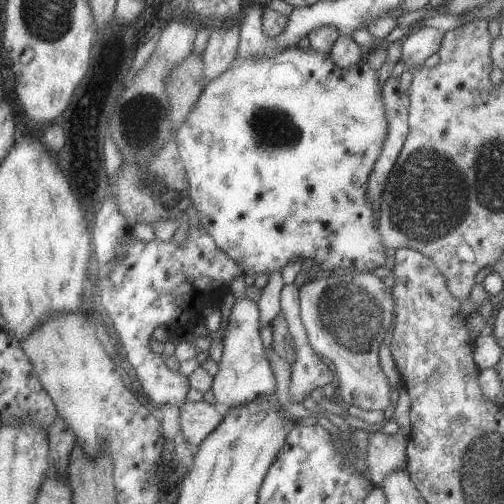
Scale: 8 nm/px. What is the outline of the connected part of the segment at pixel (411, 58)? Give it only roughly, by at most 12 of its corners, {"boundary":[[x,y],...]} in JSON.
{"boundary":[[421,27],[406,36],[400,60],[422,66],[438,52],[444,32]]}

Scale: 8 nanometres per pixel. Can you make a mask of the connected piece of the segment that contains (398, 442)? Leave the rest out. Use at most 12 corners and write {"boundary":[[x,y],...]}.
{"boundary":[[367,432],[369,480],[406,470],[407,437],[400,432]]}

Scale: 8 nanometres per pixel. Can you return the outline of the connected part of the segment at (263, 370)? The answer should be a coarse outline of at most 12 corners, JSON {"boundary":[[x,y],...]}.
{"boundary":[[237,298],[211,390],[225,408],[275,392],[259,309]]}

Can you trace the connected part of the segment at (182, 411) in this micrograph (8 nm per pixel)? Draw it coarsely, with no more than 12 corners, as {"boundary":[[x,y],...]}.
{"boundary":[[203,399],[178,406],[182,439],[198,445],[223,420]]}

